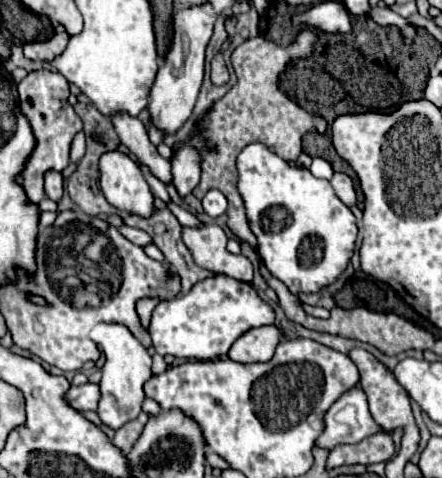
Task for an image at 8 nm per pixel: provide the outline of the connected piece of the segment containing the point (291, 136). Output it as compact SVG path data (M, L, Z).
M301 31L293 45L279 47L265 37L247 39L231 53L231 63L237 75L237 83L227 91L221 99L213 101L211 107L199 117L201 133L187 137L183 143L175 145L175 151L183 145L191 145L197 149L201 159L201 181L193 189L193 195L201 199L209 189L219 189L229 199L229 229L249 245L257 247L255 235L249 231L243 199L237 193L237 167L235 159L239 151L255 141L265 143L271 151L275 151L285 161L297 161L301 153L301 137L311 129L321 129L325 125L323 119L309 115L297 103L293 103L287 95L283 95L277 87L279 73L285 69L289 59L311 55L313 41L317 35L313 31Z

